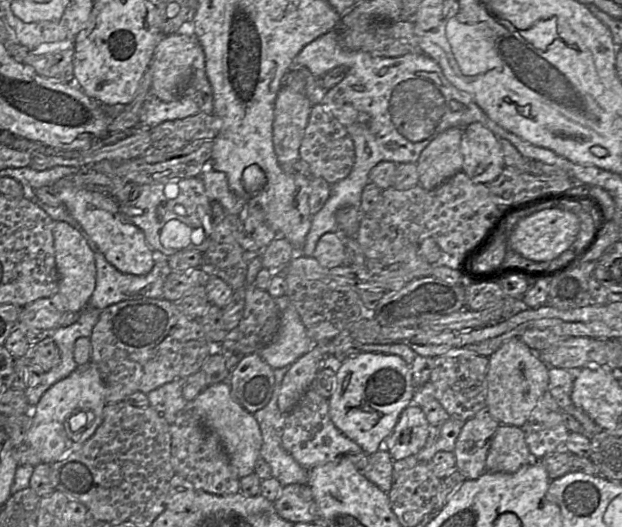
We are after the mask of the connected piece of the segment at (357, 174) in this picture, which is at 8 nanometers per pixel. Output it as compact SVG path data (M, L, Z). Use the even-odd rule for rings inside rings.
M333 29L305 45L293 63L308 69L317 79L338 66L348 68L347 75L338 84L323 90L318 96L318 103L346 128L355 148L351 172L331 185L329 198L322 209L312 216L305 244L302 251L297 252L304 256L313 255L321 236L338 232L336 212L340 208L360 208L362 191L369 183L369 173L374 166L382 161L416 164L424 148L451 127L464 129L478 122L498 138L509 141L527 160L548 165L569 163L568 159L549 149L534 146L492 121L468 94L453 86L439 65L424 53L386 58L362 51L347 51L339 44L339 30Z

